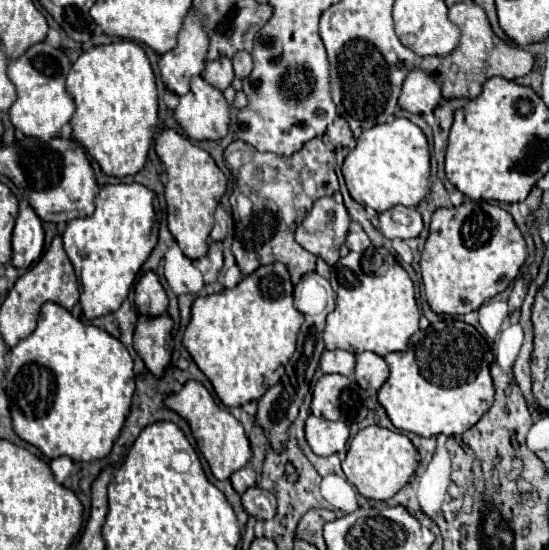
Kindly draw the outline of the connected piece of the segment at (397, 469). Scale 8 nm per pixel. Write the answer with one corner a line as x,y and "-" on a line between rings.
377,424
367,426
355,434
349,444
347,458
343,460
343,472
347,480
369,500
389,500
395,496
415,474
417,450
411,440
401,432
391,432

